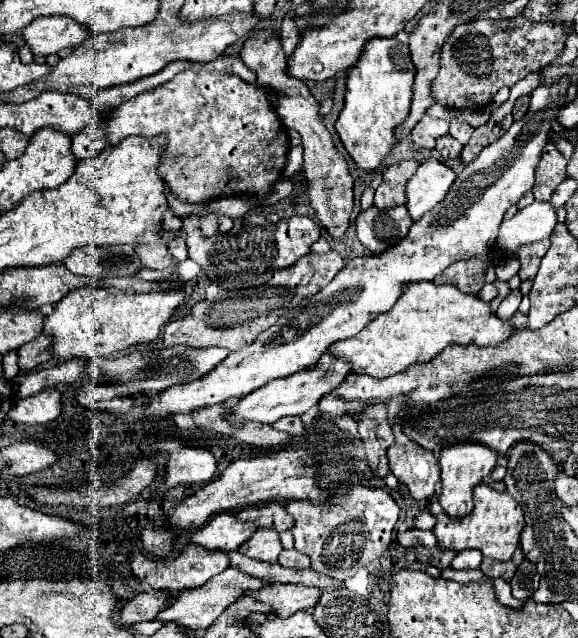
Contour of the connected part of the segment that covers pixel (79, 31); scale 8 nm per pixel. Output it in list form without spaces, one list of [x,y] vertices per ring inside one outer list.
[[[39,17],[23,29],[23,37],[33,55],[45,57],[67,47],[75,49],[89,35],[93,35],[93,31],[71,17]]]

